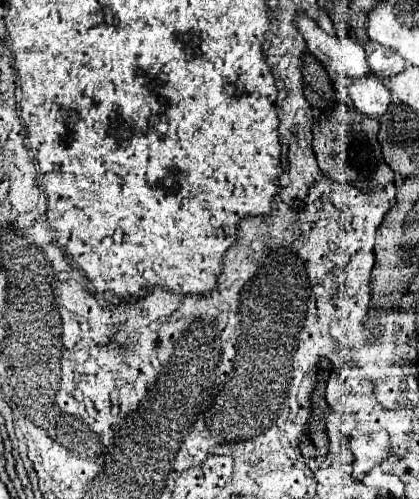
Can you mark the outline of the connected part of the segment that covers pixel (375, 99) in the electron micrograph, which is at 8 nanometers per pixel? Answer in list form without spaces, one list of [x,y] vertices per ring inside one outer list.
[[[337,77],[335,85],[337,89],[345,89],[349,93],[359,113],[373,119],[381,119],[385,113],[389,113],[391,91],[377,77],[359,81],[347,81],[347,77]]]

